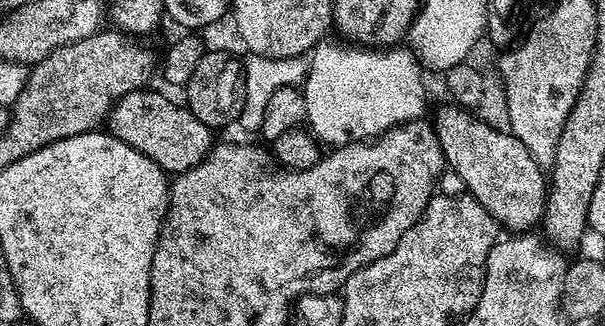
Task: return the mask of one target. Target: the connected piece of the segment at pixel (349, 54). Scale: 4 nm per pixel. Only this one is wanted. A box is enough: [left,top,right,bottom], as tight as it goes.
[301,40,427,144]

